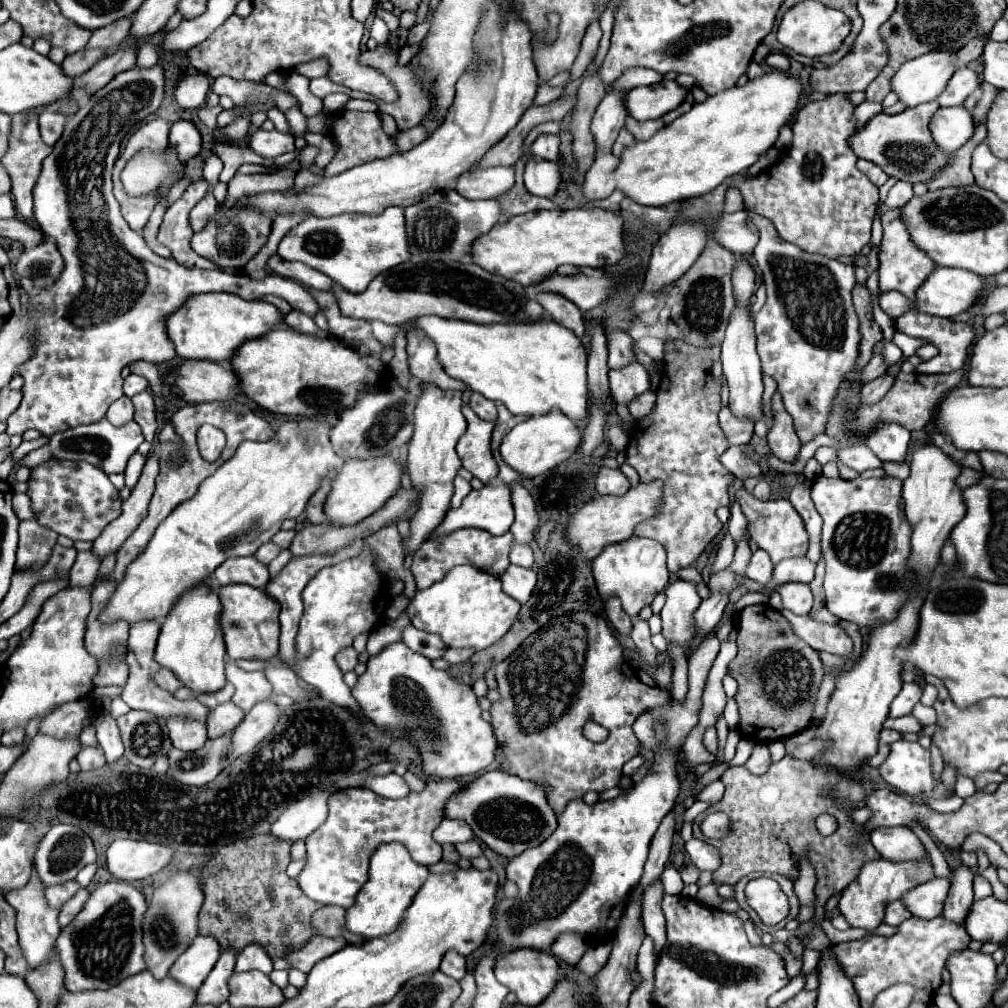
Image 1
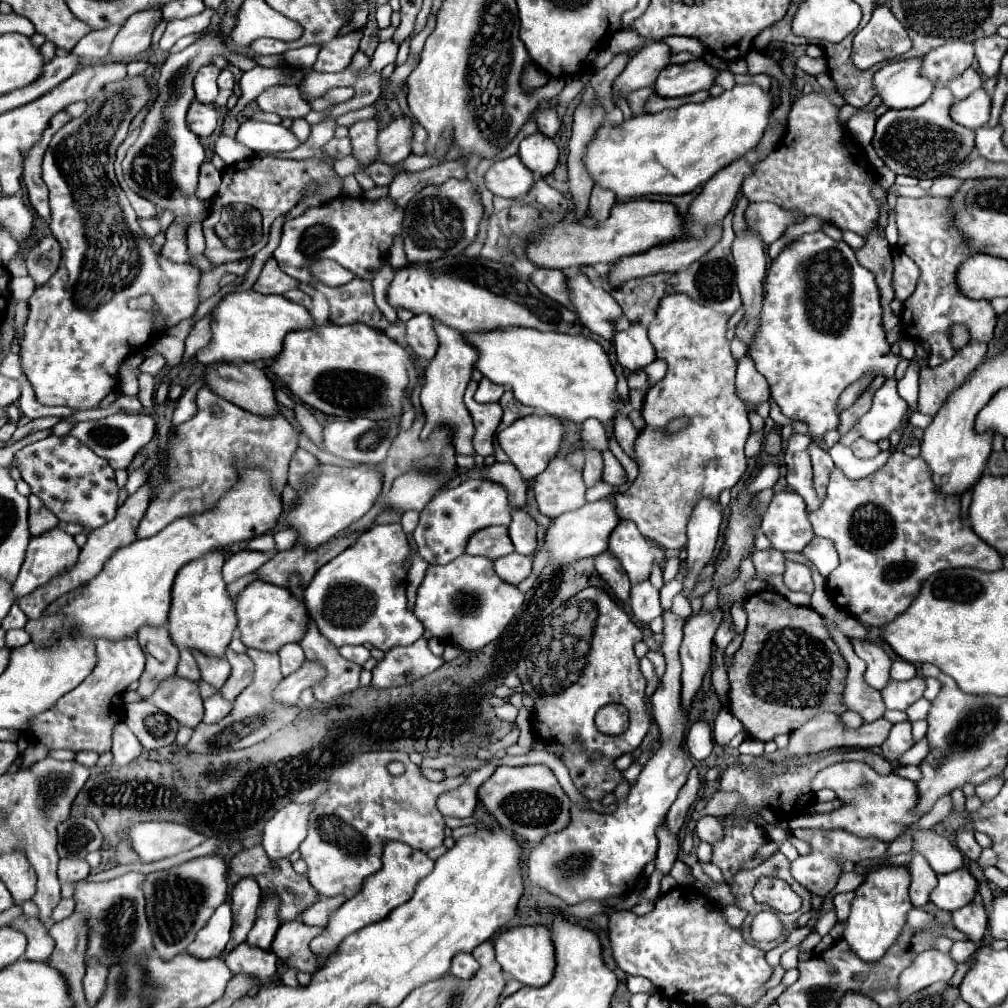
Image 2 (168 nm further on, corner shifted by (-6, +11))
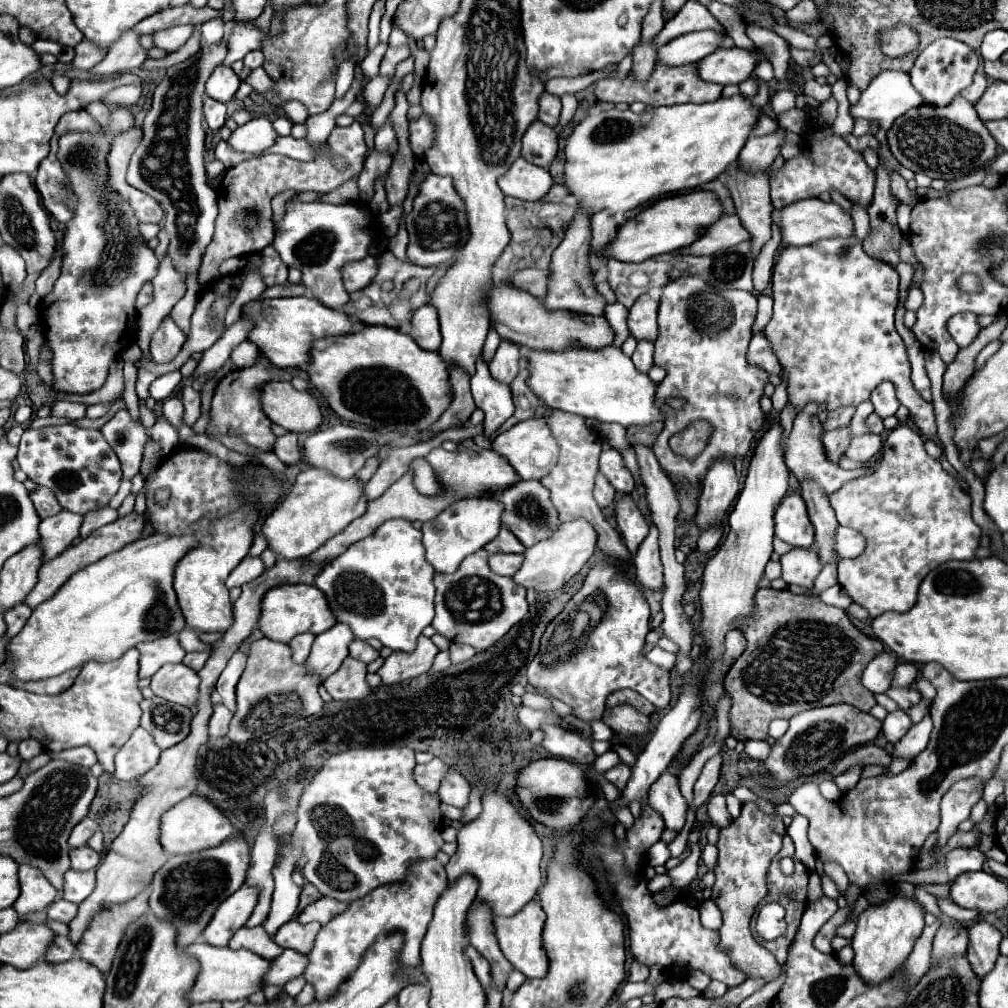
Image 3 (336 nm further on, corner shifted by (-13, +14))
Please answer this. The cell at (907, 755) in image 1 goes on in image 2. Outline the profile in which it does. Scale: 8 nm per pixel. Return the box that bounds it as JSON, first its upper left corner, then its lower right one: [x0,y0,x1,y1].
[882,722,914,762]

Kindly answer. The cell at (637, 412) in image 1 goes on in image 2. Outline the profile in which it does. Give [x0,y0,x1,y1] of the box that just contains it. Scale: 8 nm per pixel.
[628,370,648,390]

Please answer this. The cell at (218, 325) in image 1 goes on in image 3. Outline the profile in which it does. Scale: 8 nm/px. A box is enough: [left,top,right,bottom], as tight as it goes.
[243,297,355,369]

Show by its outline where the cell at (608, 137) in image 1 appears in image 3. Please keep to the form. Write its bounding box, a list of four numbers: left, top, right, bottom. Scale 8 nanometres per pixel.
[657,29,725,65]

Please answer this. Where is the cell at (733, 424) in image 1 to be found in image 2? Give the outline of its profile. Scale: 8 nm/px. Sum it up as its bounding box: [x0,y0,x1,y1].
[736,356,770,412]

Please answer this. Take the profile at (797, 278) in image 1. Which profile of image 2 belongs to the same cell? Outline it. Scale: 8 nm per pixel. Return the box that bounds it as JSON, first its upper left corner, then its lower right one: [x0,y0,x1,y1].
[750,230,903,446]

